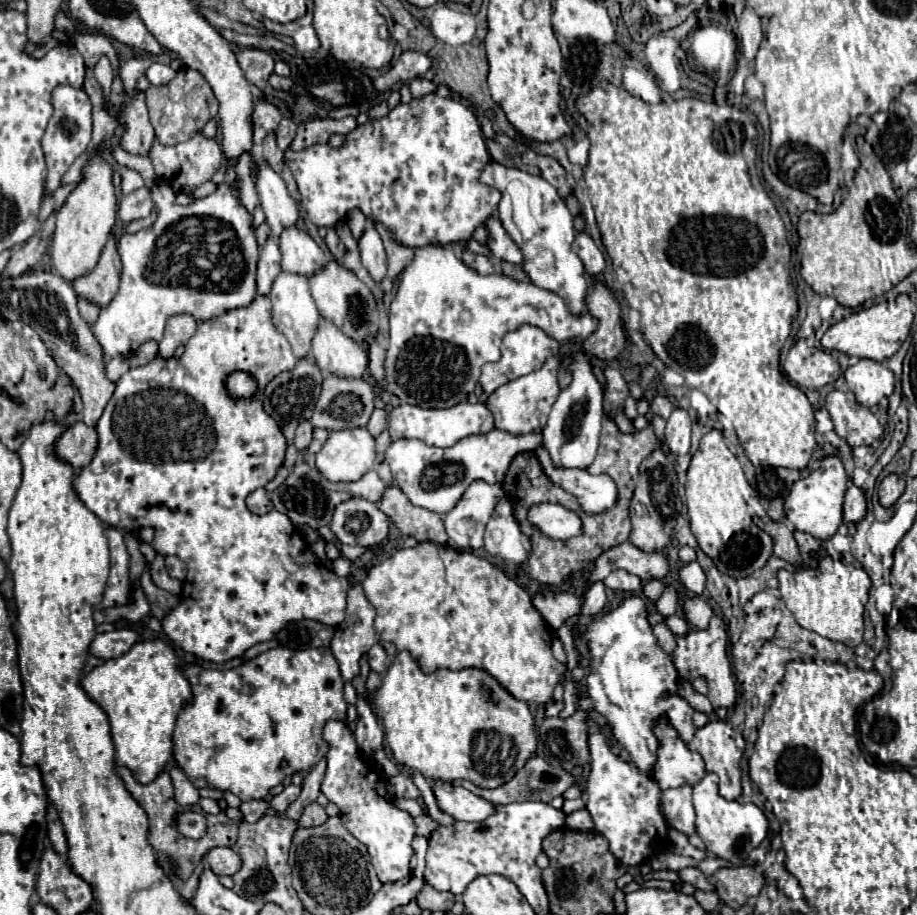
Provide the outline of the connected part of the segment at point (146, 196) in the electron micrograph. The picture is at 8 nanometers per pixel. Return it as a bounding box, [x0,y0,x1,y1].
[118,187,154,223]

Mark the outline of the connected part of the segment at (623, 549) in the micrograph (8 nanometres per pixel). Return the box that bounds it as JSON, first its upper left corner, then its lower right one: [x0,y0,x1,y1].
[590,541,670,581]

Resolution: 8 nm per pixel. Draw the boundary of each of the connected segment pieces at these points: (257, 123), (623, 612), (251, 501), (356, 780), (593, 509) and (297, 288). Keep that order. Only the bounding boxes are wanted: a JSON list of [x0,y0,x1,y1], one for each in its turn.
[[252,99,282,147],[584,597,696,773],[246,489,274,515],[320,721,416,883],[534,447,616,513],[268,271,320,359]]

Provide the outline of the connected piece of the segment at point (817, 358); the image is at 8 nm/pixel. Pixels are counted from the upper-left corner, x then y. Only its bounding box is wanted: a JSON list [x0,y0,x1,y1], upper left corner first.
[784,339,840,391]

